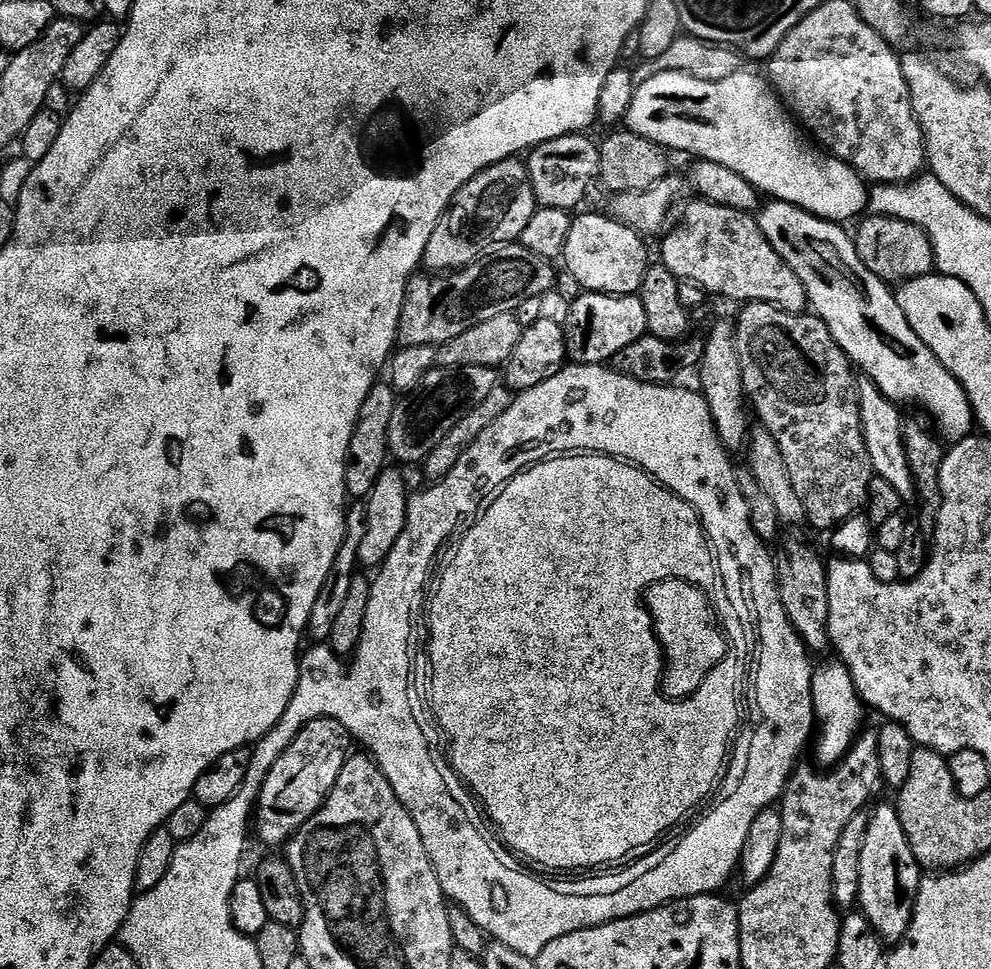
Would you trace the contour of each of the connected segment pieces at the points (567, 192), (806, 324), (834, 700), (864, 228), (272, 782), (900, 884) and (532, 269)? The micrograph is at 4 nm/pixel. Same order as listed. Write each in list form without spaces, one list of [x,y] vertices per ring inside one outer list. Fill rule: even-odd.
[[[577,134],[554,138],[527,153],[528,173],[539,207],[571,213],[572,208],[578,207],[587,198],[592,183],[595,185],[600,179],[600,146],[590,137]]]
[[[744,304],[741,307],[740,317],[735,317],[736,325],[736,349],[740,359],[740,369],[742,370],[742,382],[749,401],[756,400],[756,412],[760,415],[759,423],[778,442],[778,450],[782,450],[782,458],[786,458],[786,470],[790,470],[790,482],[794,482],[794,494],[798,494],[798,502],[802,502],[804,507],[805,521],[813,524],[820,532],[831,533],[851,518],[857,515],[868,503],[868,491],[870,482],[874,479],[870,454],[864,445],[864,435],[862,434],[862,418],[860,417],[860,407],[858,406],[857,377],[852,377],[854,373],[853,365],[850,363],[847,354],[834,342],[826,322],[815,314],[805,314],[795,316],[789,312],[781,312],[773,304]]]
[[[831,658],[824,665],[817,667],[812,674],[812,705],[816,711],[816,724],[818,731],[814,736],[814,748],[816,744],[816,760],[815,763],[820,766],[835,766],[844,759],[846,753],[852,748],[853,742],[862,731],[860,723],[864,720],[865,705],[862,703],[856,687],[854,686],[854,678],[850,674],[850,670],[845,664],[840,663],[839,659]]]
[[[871,214],[865,215],[856,226],[854,239],[858,254],[862,258],[866,270],[874,273],[879,280],[896,286],[906,280],[917,280],[923,276],[933,275],[936,259],[932,243],[927,234],[918,226],[914,226],[910,222],[902,222],[902,218]]]
[[[337,720],[309,721],[304,729],[297,731],[294,742],[286,746],[282,758],[274,762],[256,800],[254,820],[261,824],[260,840],[264,844],[287,845],[298,829],[314,818],[318,809],[324,807],[330,790],[334,790],[334,782],[338,782],[338,774],[342,774],[342,766],[350,755],[350,749],[344,745],[345,730]]]
[[[891,803],[871,809],[866,826],[866,842],[862,842],[862,874],[858,908],[873,931],[885,945],[895,946],[906,934],[912,921],[916,895],[920,889],[922,869],[902,830],[895,807]]]
[[[519,246],[509,247],[505,252],[508,252],[505,256],[492,254],[481,258],[461,272],[413,276],[404,292],[404,305],[396,335],[399,347],[436,348],[482,322],[490,322],[490,318],[515,313],[515,308],[522,307],[527,300],[555,286],[556,272],[552,269],[555,267],[549,261]]]

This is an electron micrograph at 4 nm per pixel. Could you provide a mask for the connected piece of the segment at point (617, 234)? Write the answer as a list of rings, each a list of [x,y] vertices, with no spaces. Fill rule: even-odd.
[[[596,212],[590,213],[589,216],[579,217],[577,215],[570,226],[570,238],[566,238],[566,250],[562,257],[562,264],[565,264],[565,266],[568,267],[569,274],[581,284],[581,289],[583,289],[584,292],[601,292],[607,296],[634,296],[639,293],[642,282],[646,278],[646,274],[650,267],[650,259],[648,260],[648,248],[644,244],[647,244],[645,237],[641,236],[640,233],[633,231],[632,228],[626,227],[625,224],[620,224],[617,220],[613,220],[611,215],[604,214],[604,216],[599,216]]]

